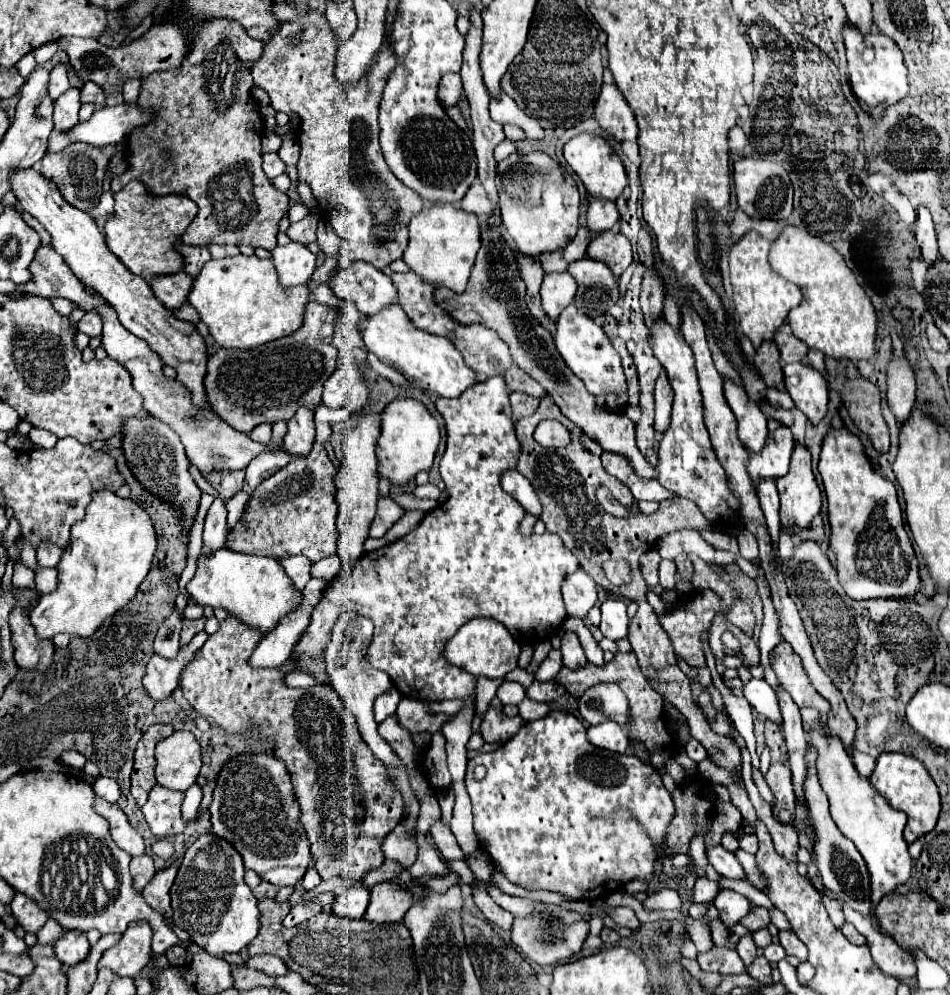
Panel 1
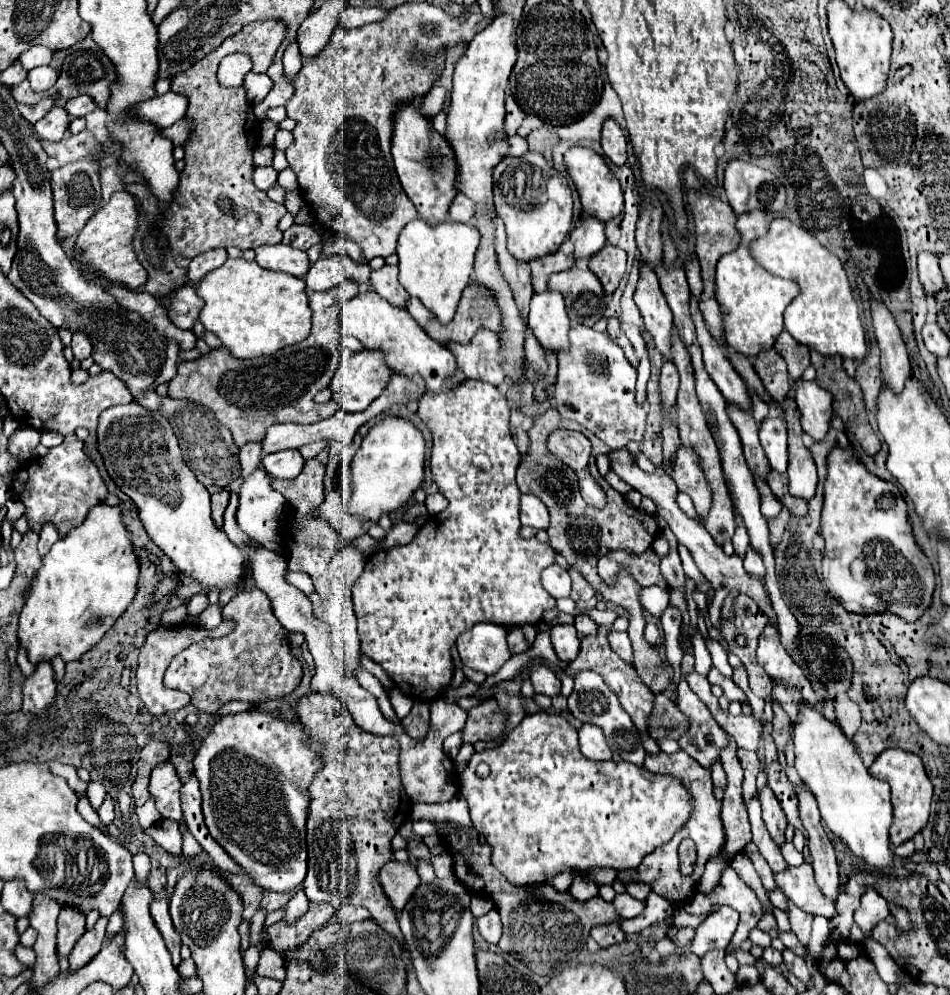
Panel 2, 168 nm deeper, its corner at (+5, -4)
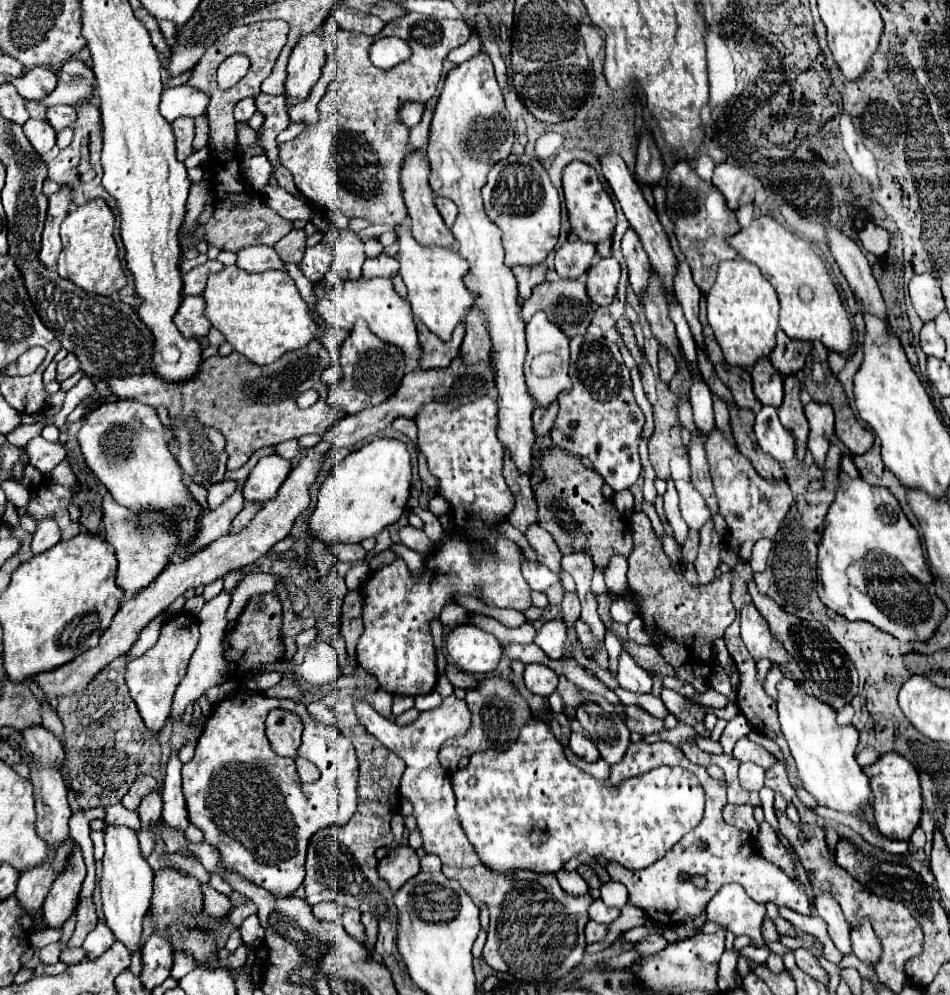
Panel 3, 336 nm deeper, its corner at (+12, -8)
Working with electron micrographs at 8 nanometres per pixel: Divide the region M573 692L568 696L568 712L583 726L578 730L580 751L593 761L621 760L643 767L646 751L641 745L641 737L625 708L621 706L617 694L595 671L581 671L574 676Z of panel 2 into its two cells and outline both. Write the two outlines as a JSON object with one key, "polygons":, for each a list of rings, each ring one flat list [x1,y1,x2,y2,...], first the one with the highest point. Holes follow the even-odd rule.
{"polygons":[[[581,671,574,676,573,692,568,696,568,712,581,723,592,724,604,731,608,744,613,749,614,760,633,763,633,766,643,767,646,751,641,745,641,737,625,708,621,706,617,694,614,693,605,680,595,671]],[[586,723,578,730,580,751,593,761,606,761,614,758,613,749,599,727]]]}

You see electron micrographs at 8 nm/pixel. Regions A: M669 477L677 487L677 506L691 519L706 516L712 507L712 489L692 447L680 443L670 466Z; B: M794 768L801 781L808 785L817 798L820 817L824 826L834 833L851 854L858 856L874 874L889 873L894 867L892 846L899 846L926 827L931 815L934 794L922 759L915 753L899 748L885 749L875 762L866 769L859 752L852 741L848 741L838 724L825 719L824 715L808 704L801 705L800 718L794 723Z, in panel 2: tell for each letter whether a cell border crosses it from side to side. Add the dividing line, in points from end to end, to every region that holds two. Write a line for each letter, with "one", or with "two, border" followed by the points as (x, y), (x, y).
A: two, border (678, 492), (682, 491), (690, 498), (694, 511), (698, 515)
B: two, border (868, 769), (870, 774), (883, 780), (889, 787), (892, 810), (889, 840), (892, 845)

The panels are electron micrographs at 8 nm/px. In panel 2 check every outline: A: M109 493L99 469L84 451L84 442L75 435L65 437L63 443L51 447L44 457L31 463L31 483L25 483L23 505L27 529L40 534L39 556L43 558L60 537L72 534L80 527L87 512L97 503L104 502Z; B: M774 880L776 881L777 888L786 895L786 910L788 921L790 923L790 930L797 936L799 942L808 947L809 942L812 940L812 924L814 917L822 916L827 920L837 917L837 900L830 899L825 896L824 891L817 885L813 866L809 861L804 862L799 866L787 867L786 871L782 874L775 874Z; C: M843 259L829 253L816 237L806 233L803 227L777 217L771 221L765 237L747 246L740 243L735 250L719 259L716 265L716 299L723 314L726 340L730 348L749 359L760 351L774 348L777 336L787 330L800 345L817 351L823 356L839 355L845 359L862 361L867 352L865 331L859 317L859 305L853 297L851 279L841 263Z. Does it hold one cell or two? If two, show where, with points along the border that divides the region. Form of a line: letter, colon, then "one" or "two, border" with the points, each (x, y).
A: two, border (40, 533), (40, 529), (47, 522), (50, 522), (60, 536)
B: two, border (787, 899), (801, 908), (815, 916)
C: two, border (749, 246), (750, 254), (768, 272), (792, 280), (799, 288), (783, 311), (784, 329)

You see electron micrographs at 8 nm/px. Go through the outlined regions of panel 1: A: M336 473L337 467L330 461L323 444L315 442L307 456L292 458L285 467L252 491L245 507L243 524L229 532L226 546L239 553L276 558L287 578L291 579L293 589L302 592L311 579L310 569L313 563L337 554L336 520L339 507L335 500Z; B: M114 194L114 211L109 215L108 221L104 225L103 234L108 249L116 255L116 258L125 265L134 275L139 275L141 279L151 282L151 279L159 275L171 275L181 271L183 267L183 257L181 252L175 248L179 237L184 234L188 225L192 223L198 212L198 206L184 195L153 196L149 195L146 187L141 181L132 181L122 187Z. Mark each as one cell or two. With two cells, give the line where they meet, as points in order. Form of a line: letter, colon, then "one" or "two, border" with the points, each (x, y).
A: two, border (276, 558), (303, 555), (312, 564)
B: one

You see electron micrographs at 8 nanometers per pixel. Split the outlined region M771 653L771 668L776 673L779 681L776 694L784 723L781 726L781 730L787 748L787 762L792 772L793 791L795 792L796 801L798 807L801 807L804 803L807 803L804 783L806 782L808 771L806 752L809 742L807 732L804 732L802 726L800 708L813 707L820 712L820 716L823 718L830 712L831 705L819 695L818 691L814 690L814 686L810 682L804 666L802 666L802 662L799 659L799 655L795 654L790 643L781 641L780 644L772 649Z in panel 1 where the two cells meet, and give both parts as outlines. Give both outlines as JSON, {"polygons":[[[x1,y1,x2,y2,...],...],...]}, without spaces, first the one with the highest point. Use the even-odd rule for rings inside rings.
{"polygons":[[[781,641,771,653,771,668,776,673,779,686,790,694,792,702,796,703,798,708,813,707,820,712,822,718,827,716,830,703,814,690,799,655,795,654,790,643]],[[777,687,777,700,781,709,782,734,787,748,787,762,792,772,793,791,798,807,807,803,804,783,807,778,806,752,809,746,807,732,804,732,800,708,792,702,790,694,783,687]]]}

